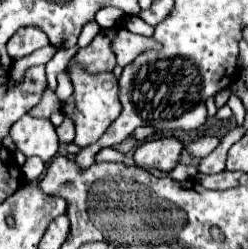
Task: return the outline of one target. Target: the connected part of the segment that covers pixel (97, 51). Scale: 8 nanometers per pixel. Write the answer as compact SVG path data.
M120 26L114 28L102 28L98 32L98 36L86 46L80 48L70 64L80 64L88 74L100 74L100 72L112 72L116 66L116 54L112 50L112 40L116 36L116 32L120 30Z

